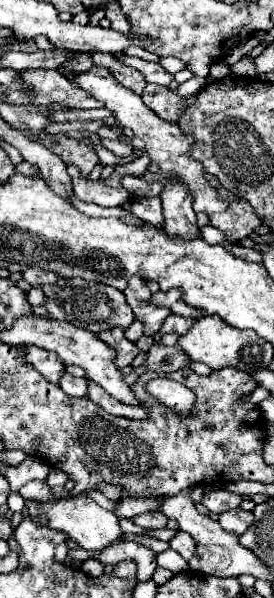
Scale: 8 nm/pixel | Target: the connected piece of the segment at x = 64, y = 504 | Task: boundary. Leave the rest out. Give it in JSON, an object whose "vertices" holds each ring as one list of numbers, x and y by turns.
{"vertices":[[77,495,77,497,61,497,61,499,47,499,41,501,41,513,45,515,45,525,49,529,59,529,65,531,71,539,75,539,83,549,103,549,107,545,111,545,117,537,121,537,121,529,119,529,119,519,107,511,101,509,93,499,85,497,85,495]]}

